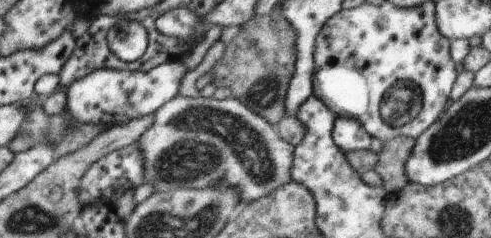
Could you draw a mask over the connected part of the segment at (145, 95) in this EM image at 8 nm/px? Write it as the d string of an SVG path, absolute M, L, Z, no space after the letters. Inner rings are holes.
M172 60L149 72L118 71L117 69L95 69L83 79L75 81L65 90L67 105L64 112L69 113L81 123L97 123L111 126L128 123L145 115L150 115L178 96L176 89L181 79L189 73L185 60Z

